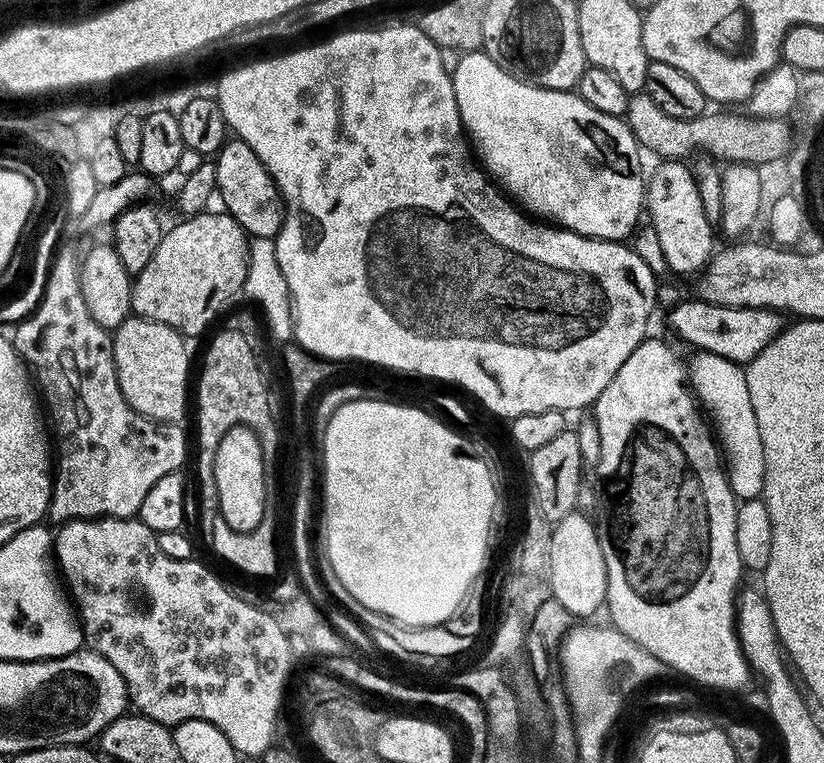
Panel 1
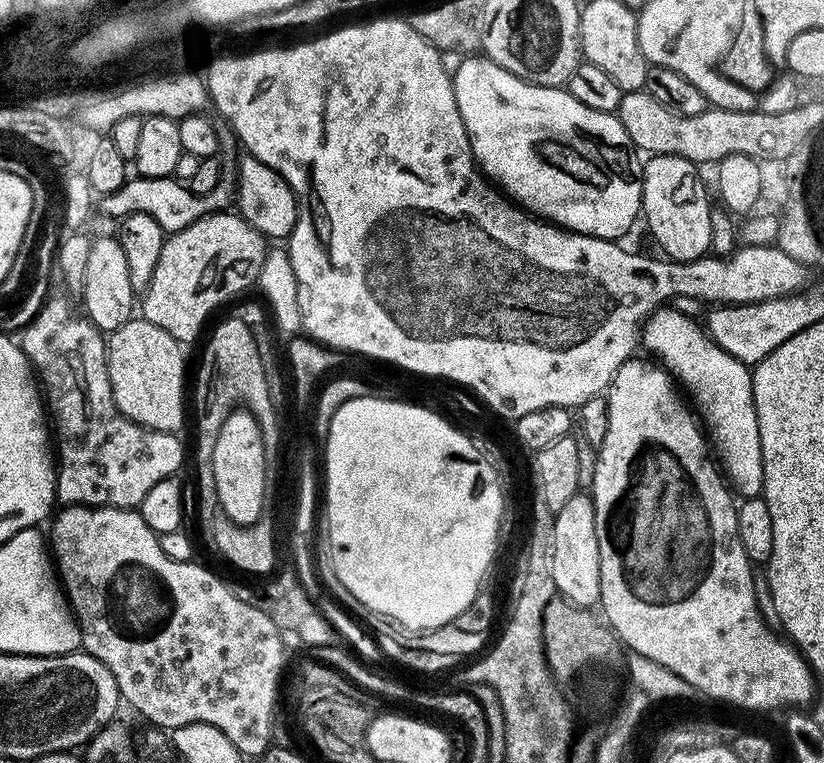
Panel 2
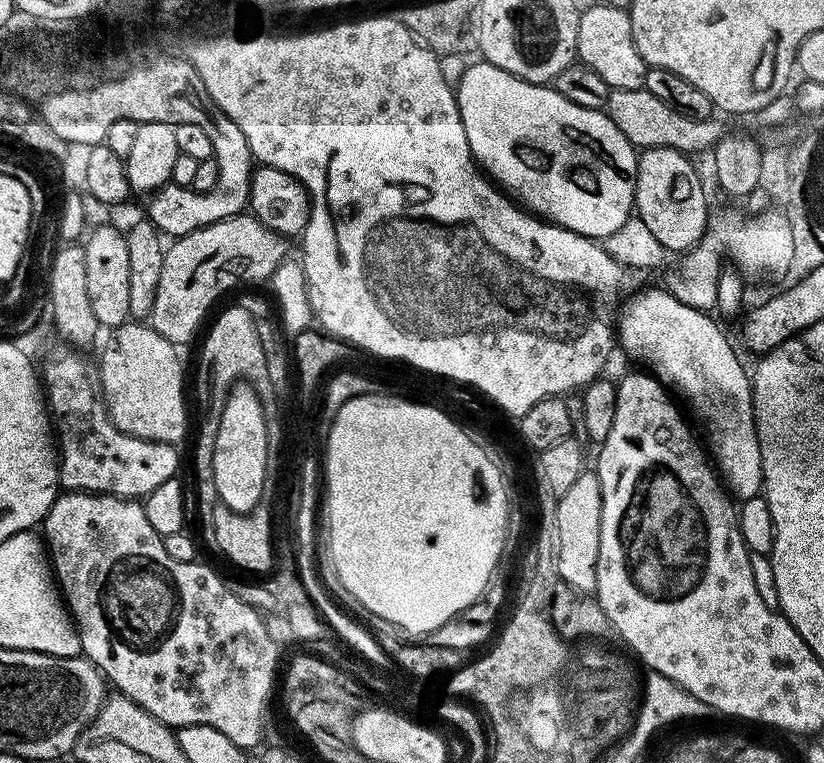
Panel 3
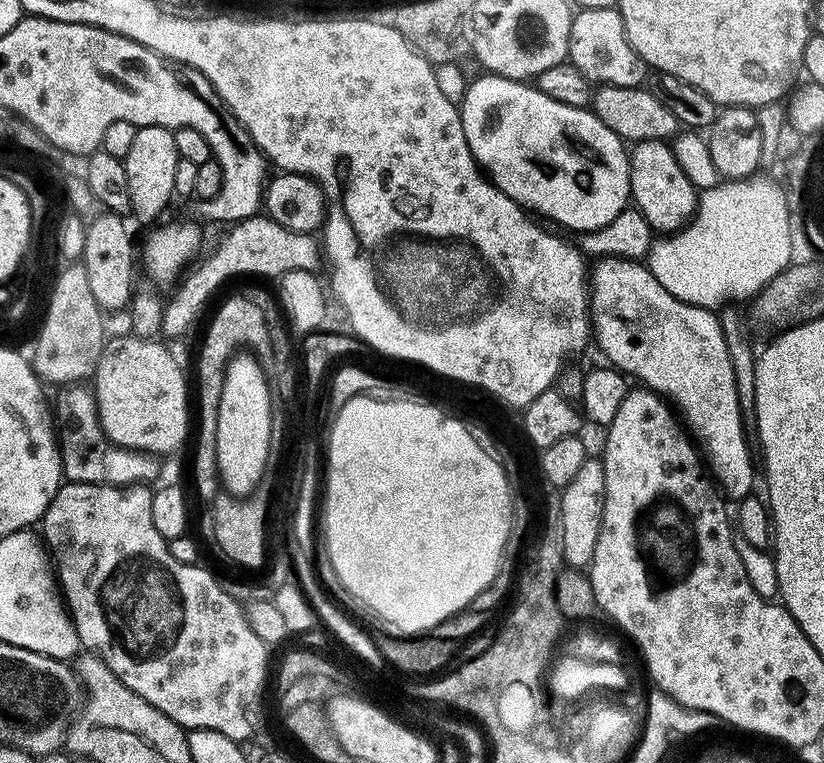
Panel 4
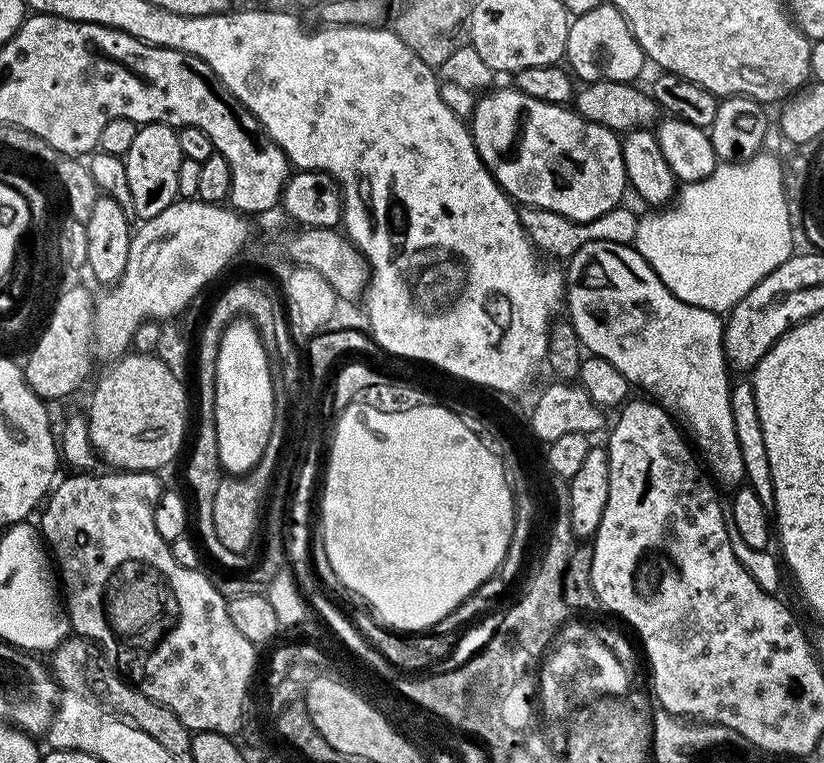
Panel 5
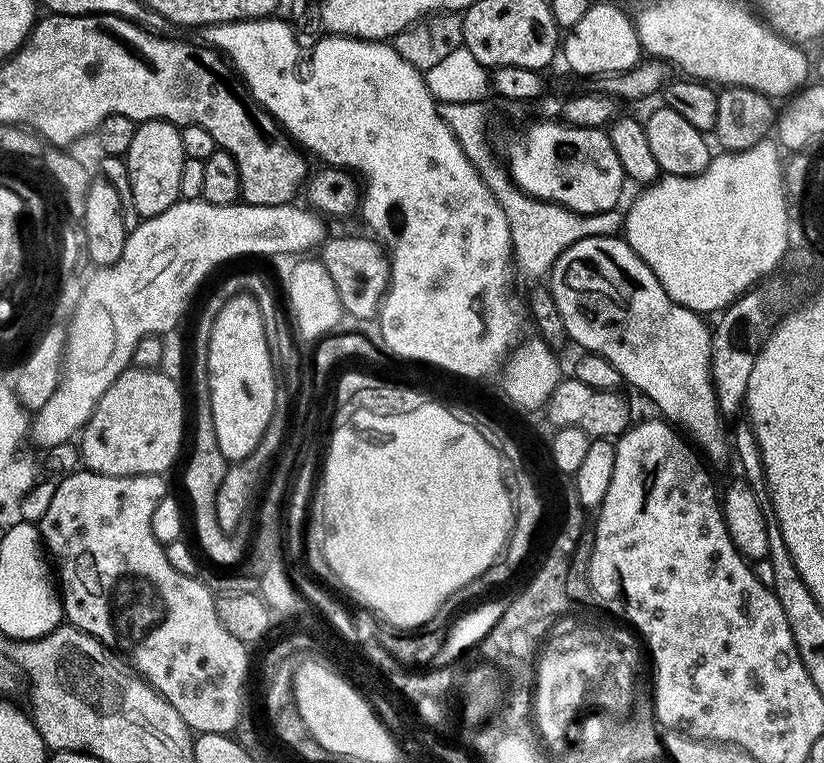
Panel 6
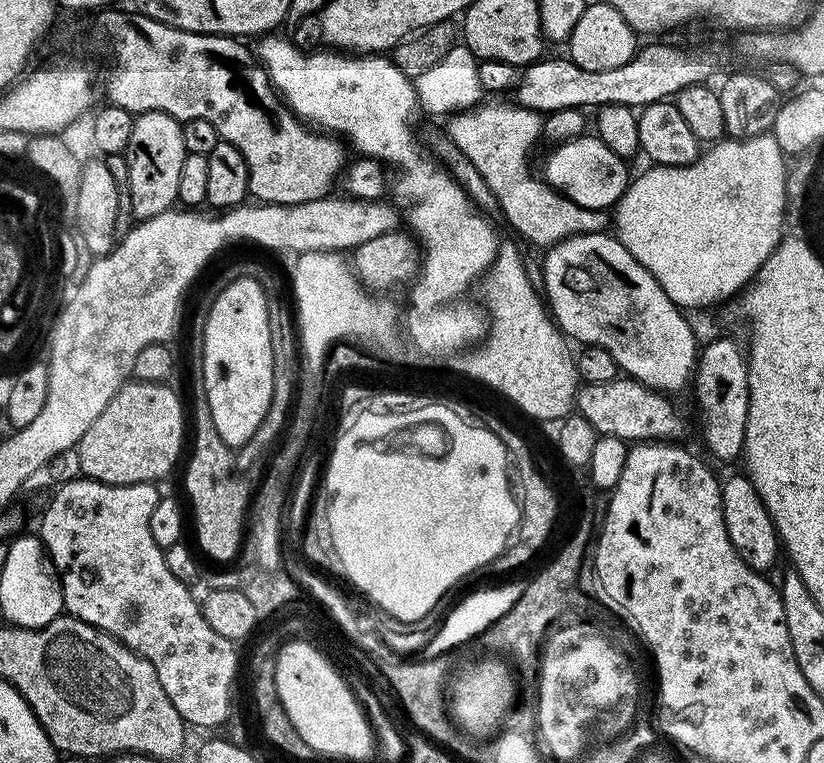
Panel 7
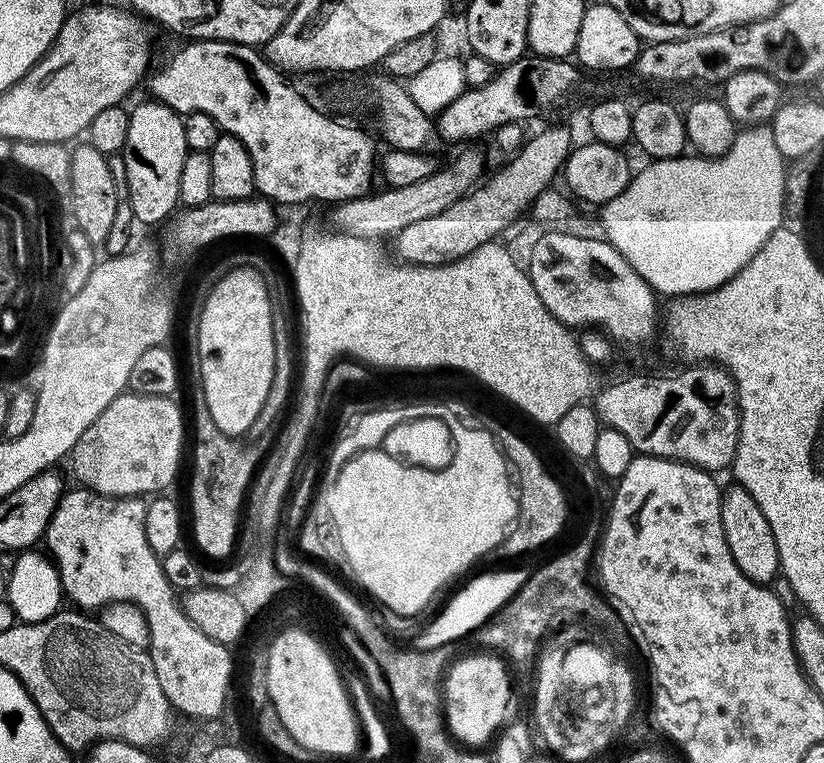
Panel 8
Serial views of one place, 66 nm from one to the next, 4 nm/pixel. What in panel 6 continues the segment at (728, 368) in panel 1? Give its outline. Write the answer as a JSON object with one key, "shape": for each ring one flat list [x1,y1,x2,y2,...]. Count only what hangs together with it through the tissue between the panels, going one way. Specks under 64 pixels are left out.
{"shape":[[619,235,598,236,586,237,582,238,581,241,574,242,572,246,553,262,550,273,550,287,554,302,558,304,558,311,562,316,562,322,565,323,566,334,573,345,576,343,580,350,583,350,585,353,606,358,606,362,610,362,610,366,614,366,614,370,618,370,621,381,625,385,633,384,642,395,649,396,656,403,657,410,660,411,657,413,667,420,669,424,679,429,693,445,699,448,700,444,701,449,699,448,699,451,709,461,712,459,716,464,724,464,727,462,728,456,730,460,730,432,728,428,727,430,724,429,726,420,716,401,716,387,712,385,712,328,709,325,704,325,705,317,701,313,692,312,690,309,683,308,683,306,671,300,658,278,651,272,650,266,634,252,624,238,621,238]]}

